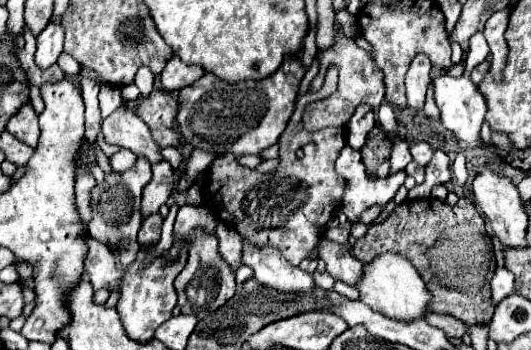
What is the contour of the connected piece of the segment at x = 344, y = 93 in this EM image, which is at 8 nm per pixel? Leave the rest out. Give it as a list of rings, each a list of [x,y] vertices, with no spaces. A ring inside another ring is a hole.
[[[337,30],[333,46],[329,46],[327,50],[319,50],[317,52],[317,62],[319,62],[319,72],[313,82],[311,82],[309,90],[315,92],[321,88],[327,72],[327,66],[335,64],[335,62],[339,66],[339,88],[329,98],[325,98],[321,102],[313,102],[313,104],[309,104],[305,108],[303,124],[307,126],[309,132],[317,132],[317,130],[323,130],[323,128],[329,128],[329,126],[345,128],[349,118],[355,114],[355,108],[359,104],[369,104],[377,112],[377,108],[383,102],[383,94],[385,94],[385,90],[383,90],[383,74],[377,70],[377,66],[373,64],[371,56],[367,54],[367,50],[359,48],[353,38],[347,38],[343,30]]]

